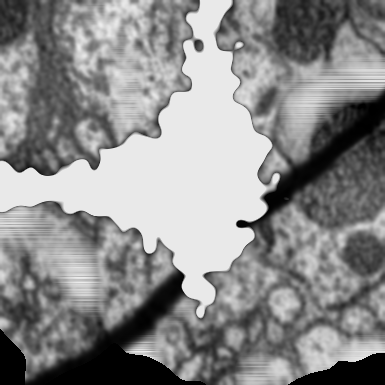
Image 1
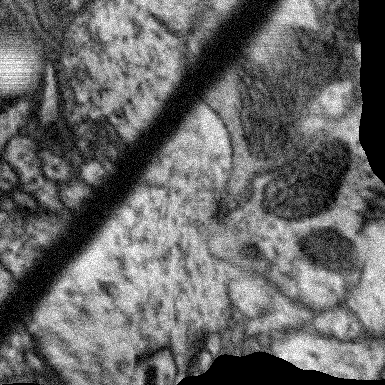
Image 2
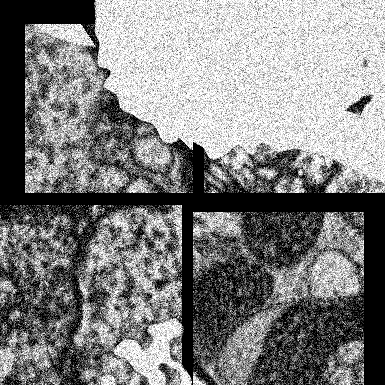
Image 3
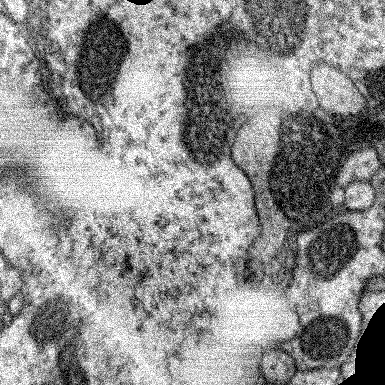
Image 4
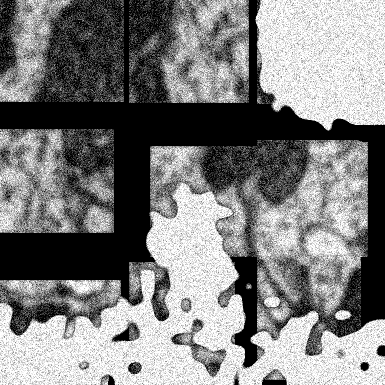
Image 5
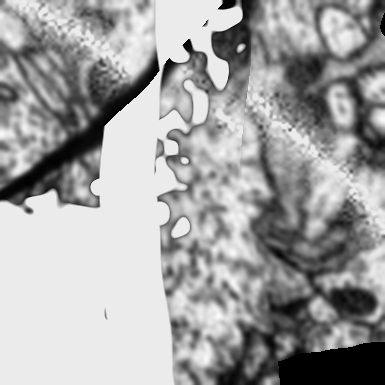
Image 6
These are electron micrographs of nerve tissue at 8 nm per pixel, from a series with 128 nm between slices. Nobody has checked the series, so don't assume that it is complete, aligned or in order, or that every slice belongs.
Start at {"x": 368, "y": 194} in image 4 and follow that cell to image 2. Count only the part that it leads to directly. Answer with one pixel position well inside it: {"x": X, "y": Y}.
{"x": 313, "y": 126}

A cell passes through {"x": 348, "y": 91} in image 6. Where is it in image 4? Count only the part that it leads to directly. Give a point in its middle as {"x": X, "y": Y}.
{"x": 362, "y": 165}

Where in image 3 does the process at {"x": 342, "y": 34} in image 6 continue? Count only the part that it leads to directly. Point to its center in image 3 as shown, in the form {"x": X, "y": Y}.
{"x": 334, "y": 278}

